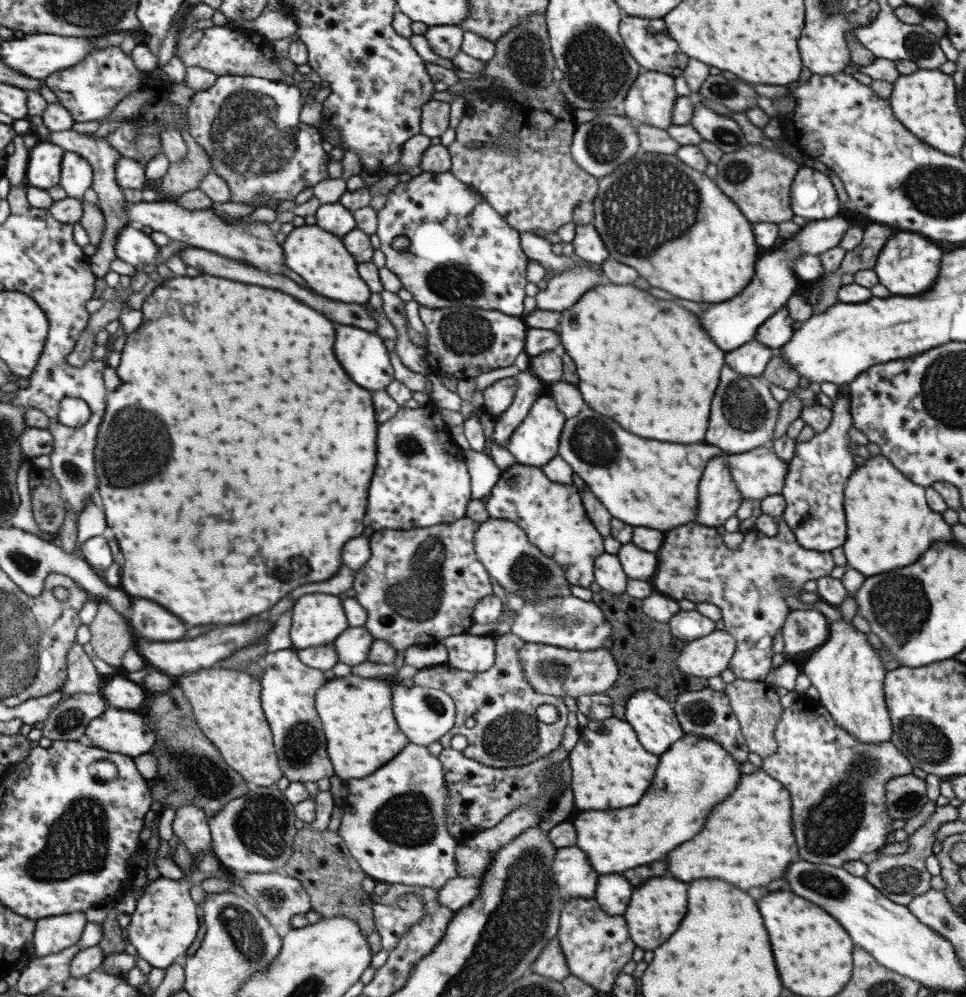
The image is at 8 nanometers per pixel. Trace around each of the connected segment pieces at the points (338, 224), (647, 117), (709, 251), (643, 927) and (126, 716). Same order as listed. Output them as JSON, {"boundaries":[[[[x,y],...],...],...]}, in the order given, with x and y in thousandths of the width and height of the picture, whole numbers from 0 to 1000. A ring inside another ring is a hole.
{"boundaries":[[[[351,203],[332,205],[326,214],[327,226],[346,235],[356,238],[370,228],[363,211],[354,207]]],[[[665,70],[649,92],[644,109],[652,119],[686,130],[696,127],[696,111],[703,98],[693,74]]],[[[663,150],[650,162],[640,166],[636,174],[621,178],[619,182],[619,195],[614,201],[617,232],[631,259],[658,269],[675,287],[708,301],[741,305],[760,299],[778,281],[787,251],[781,243],[776,223],[731,175],[713,169],[699,154]]],[[[675,881],[667,889],[663,889],[652,903],[648,913],[648,922],[652,941],[658,950],[666,953],[679,953],[685,945],[689,945],[700,931],[704,929],[710,917],[710,887],[698,881]]],[[[111,709],[111,712],[101,720],[97,720],[88,732],[89,738],[93,740],[93,746],[106,752],[121,754],[135,759],[145,758],[155,754],[163,743],[163,738],[152,727],[151,720],[139,713],[123,712]]]]}

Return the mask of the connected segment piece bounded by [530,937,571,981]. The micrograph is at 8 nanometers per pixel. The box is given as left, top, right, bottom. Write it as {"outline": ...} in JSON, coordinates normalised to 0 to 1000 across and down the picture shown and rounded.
{"outline":[[[571,941],[557,961],[550,967],[549,975],[566,979],[571,983],[582,984],[591,978],[580,944]]]}

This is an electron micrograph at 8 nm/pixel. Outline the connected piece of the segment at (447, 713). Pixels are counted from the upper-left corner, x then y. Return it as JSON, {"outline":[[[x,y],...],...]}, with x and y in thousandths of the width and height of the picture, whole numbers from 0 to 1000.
{"outline":[[[411,684],[408,686],[408,718],[414,728],[414,732],[422,738],[424,744],[433,745],[433,748],[443,748],[465,734],[472,721],[471,704],[469,700],[459,692],[451,692],[441,688],[428,687],[420,689]]]}

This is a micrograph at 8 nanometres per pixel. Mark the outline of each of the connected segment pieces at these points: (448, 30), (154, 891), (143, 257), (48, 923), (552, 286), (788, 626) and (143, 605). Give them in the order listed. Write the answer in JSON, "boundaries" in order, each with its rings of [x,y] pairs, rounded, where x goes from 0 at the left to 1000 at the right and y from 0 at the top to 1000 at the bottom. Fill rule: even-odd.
{"boundaries":[[[[445,26],[438,35],[443,40],[445,50],[458,58],[468,60],[477,51],[479,30],[476,26]]],[[[201,872],[186,883],[164,880],[154,885],[142,902],[141,912],[131,929],[131,942],[141,951],[144,959],[159,971],[173,972],[180,963],[199,949],[205,939],[207,909],[198,900],[200,887],[208,886],[216,878]]],[[[133,225],[119,239],[119,252],[122,260],[134,263],[140,268],[157,265],[164,259],[165,247],[147,233],[146,228]]],[[[87,914],[39,922],[34,939],[35,959],[43,961],[80,947],[89,926]]],[[[612,264],[596,266],[573,276],[566,283],[566,289],[555,294],[556,309],[576,313],[588,311],[606,293],[626,282],[622,273],[620,266]]],[[[843,609],[818,614],[807,632],[812,642],[811,655],[817,660],[851,649],[859,640],[858,626],[856,620]]],[[[149,600],[138,601],[131,622],[135,624],[138,636],[153,644],[186,642],[195,632],[186,620],[182,620],[161,604],[155,604]]]]}

